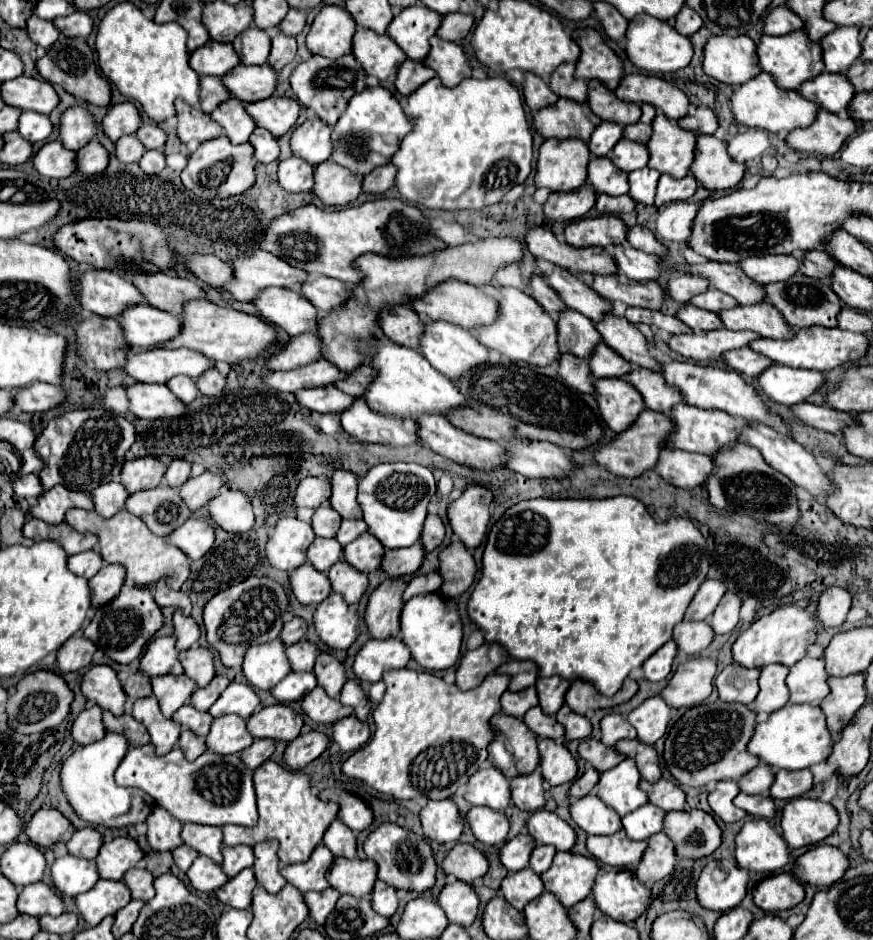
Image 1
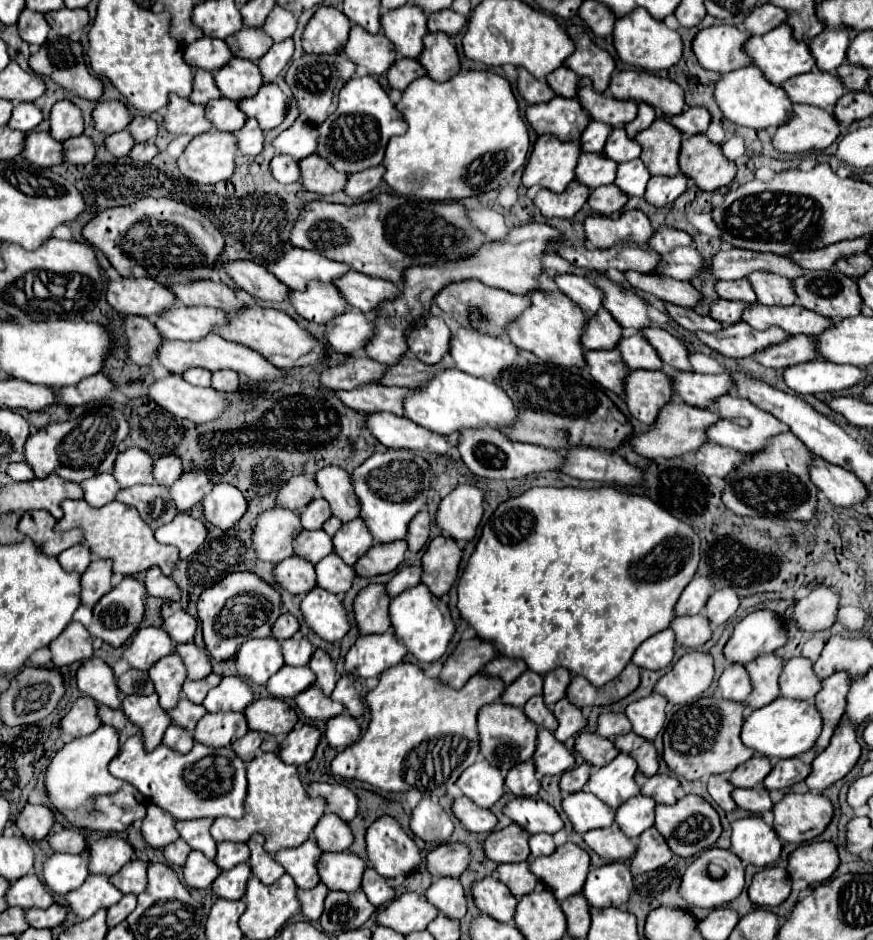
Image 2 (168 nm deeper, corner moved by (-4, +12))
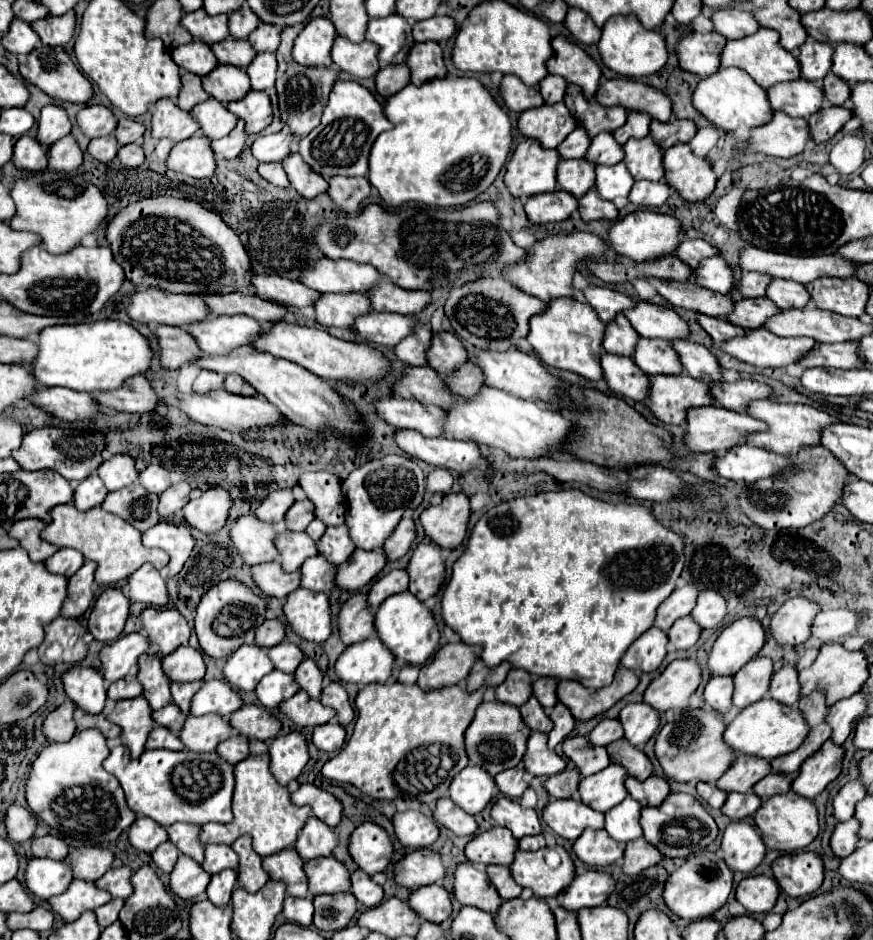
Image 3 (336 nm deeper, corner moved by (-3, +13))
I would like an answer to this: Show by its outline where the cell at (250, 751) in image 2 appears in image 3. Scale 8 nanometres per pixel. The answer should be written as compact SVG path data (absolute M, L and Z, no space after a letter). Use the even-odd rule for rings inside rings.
M232 735L228 737L226 741L222 741L218 747L216 747L216 753L228 761L230 765L236 765L238 761L246 759L250 755L248 751L248 739L244 739L242 735Z

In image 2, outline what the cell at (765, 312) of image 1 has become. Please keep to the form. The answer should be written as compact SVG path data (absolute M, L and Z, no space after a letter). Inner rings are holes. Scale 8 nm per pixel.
M759 302L749 304L743 310L743 322L757 330L765 330L769 326L779 326L789 334L817 334L829 328L833 324L831 320L825 320L823 316L817 316L815 312L809 312L807 308L801 308L797 304L791 306L765 306Z

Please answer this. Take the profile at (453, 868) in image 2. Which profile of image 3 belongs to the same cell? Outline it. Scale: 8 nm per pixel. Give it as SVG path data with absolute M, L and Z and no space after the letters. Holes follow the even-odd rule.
M418 849L394 865L394 883L406 889L418 889L424 885L440 883L444 873L444 865L436 851Z

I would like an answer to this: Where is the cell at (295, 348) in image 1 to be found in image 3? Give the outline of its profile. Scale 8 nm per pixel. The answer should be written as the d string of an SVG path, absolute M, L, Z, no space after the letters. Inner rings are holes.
M368 313L356 319L356 331L362 335L362 341L372 345L396 347L402 339L414 333L416 317L400 313Z

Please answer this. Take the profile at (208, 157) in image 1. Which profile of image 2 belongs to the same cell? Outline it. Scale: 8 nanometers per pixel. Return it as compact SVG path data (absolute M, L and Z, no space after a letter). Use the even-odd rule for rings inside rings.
M209 130L189 142L177 166L193 182L217 184L235 174L235 156L237 138L229 132Z

